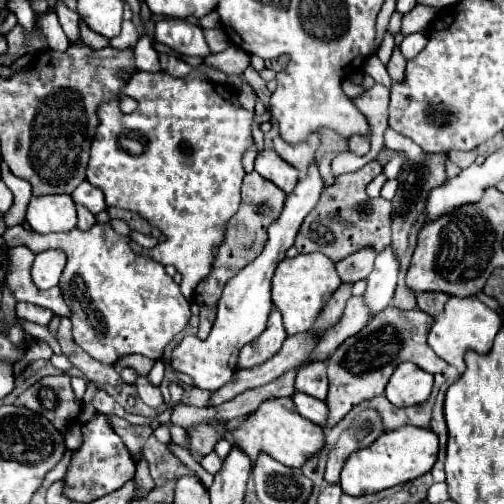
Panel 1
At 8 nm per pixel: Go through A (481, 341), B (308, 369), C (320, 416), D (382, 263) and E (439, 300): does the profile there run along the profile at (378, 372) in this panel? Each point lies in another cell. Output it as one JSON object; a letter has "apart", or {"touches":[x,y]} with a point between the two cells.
{"A":{"touches":[430,346]},"B":{"touches":[327,379]},"C":{"touches":[327,412]},"D":{"touches":[381,311]},"E":{"touches":[425,312]}}

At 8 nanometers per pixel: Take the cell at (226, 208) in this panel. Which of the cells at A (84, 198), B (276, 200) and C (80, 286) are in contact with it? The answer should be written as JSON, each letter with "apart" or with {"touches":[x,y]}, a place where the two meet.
{"A":{"touches":[100,190]},"B":{"touches":[223,237]},"C":{"touches":[152,259]}}

